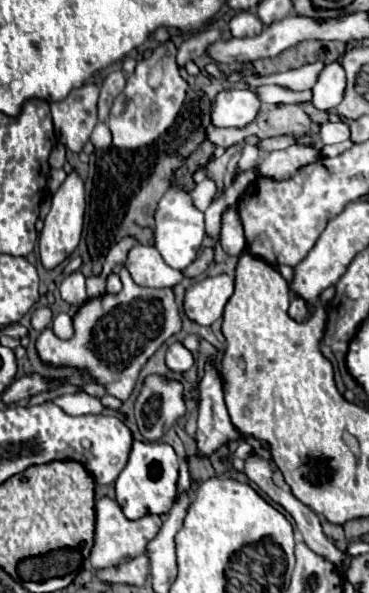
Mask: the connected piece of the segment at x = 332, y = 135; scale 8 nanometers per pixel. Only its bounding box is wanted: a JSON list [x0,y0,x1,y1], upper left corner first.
[319,123,349,145]

